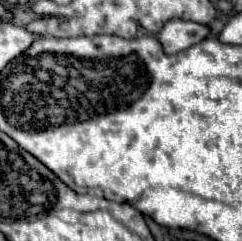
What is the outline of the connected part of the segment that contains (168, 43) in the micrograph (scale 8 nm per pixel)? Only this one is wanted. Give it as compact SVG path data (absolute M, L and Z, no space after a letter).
M174 18L166 22L166 26L158 32L158 38L168 54L176 54L180 50L186 50L188 46L194 46L196 42L202 42L204 38L208 38L208 34L210 34L208 24Z

